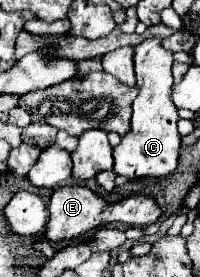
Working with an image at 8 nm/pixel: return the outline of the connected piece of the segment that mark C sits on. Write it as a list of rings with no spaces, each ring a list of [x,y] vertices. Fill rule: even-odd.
[[[159,37],[145,39],[135,47],[135,73],[137,73],[137,87],[139,95],[133,101],[133,117],[131,129],[123,135],[121,143],[113,149],[113,171],[115,175],[123,177],[141,177],[141,171],[153,171],[153,175],[169,175],[177,167],[181,135],[177,131],[177,107],[171,101],[173,91],[173,51],[167,51]]]

